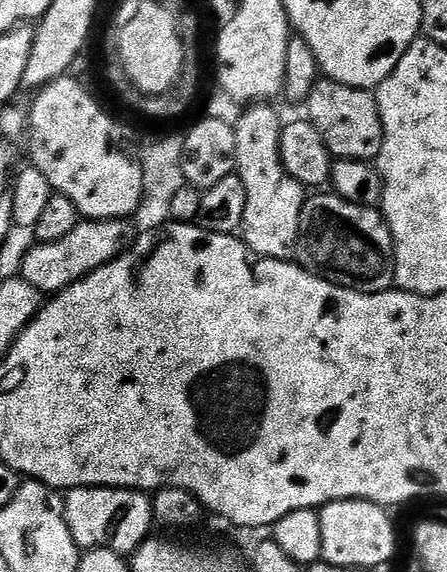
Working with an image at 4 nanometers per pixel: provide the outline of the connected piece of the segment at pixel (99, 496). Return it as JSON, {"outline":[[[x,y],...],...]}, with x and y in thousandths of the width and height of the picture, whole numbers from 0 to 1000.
{"outline":[[[159,855],[145,864],[143,881],[152,928],[183,963],[246,960],[298,969],[338,937],[336,918],[347,916],[338,871],[304,855]]]}

